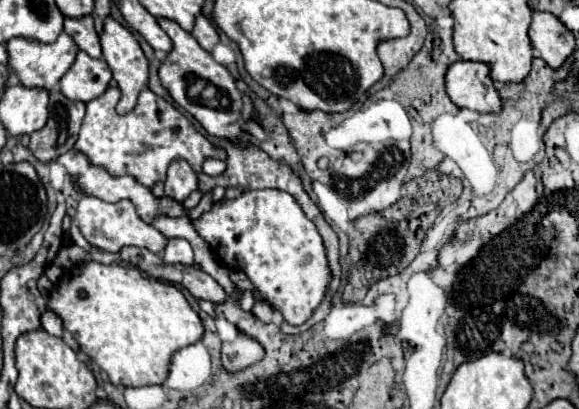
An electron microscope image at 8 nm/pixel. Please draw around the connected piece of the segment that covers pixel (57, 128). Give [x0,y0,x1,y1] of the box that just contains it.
[30,89,84,163]

